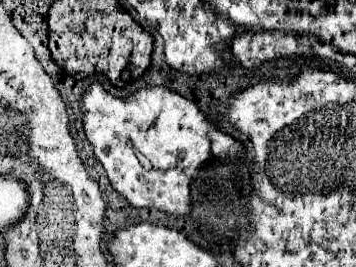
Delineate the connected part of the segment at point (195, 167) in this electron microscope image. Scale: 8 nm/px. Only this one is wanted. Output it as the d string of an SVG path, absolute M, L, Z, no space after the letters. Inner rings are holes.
M99 81L91 83L81 97L83 109L83 131L93 147L95 157L107 171L113 189L123 195L133 207L159 209L171 215L187 215L191 209L191 181L199 173L201 165L211 157L241 157L245 149L241 143L221 133L207 117L197 109L197 105L175 91L165 87L143 87L137 93L121 99L103 89Z

